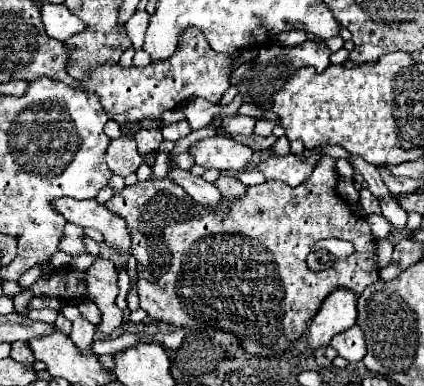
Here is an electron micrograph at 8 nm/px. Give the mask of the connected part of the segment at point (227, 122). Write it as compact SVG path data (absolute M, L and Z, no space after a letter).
M236 115L236 117L224 117L222 119L222 129L230 135L252 135L254 133L254 119L252 117L244 117L244 115Z

